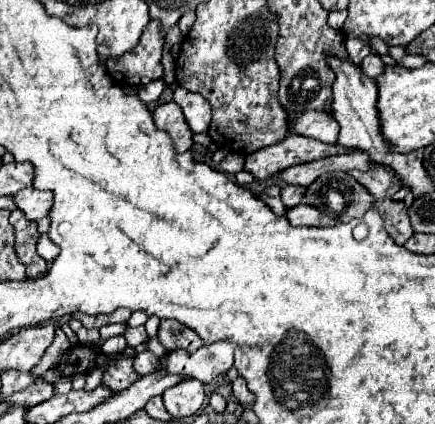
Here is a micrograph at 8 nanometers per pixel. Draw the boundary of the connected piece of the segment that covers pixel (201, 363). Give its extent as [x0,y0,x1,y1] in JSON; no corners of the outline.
[157,341,235,383]

